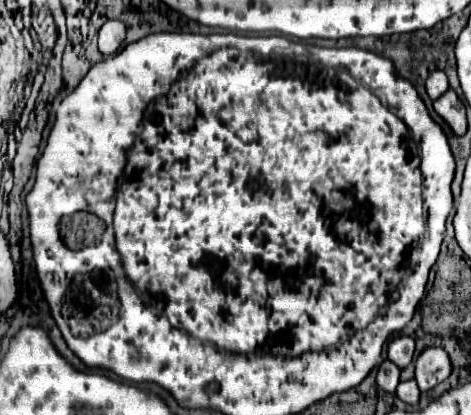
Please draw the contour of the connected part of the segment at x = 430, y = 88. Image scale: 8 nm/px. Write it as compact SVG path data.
M434 72L428 80L426 80L426 92L432 100L440 98L444 92L448 90L448 78L444 72Z

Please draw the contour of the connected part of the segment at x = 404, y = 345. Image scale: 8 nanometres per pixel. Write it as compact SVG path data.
M396 336L388 344L388 358L398 366L406 368L414 356L414 338L410 336Z

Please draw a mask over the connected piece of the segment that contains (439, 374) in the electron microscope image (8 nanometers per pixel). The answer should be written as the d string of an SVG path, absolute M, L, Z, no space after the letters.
M426 348L416 358L416 382L422 392L432 390L436 384L446 380L452 372L450 358L442 348Z

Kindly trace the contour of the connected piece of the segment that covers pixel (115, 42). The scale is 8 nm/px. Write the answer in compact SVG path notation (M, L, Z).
M108 20L100 28L100 36L98 36L100 54L114 54L122 46L124 38L126 38L124 24L120 20Z

